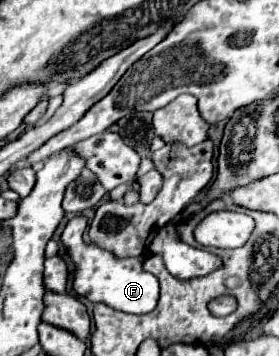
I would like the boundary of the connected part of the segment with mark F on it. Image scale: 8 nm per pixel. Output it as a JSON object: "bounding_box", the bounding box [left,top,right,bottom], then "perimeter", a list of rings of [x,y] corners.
{"bounding_box":[62,214,158,314],"perimeter":[[[76,214],[62,232],[62,244],[74,262],[74,290],[78,296],[86,296],[90,302],[104,302],[110,308],[128,314],[148,314],[158,304],[158,280],[142,268],[142,256],[136,258],[116,258],[94,244],[84,244],[82,234],[88,226],[88,218]]]}

